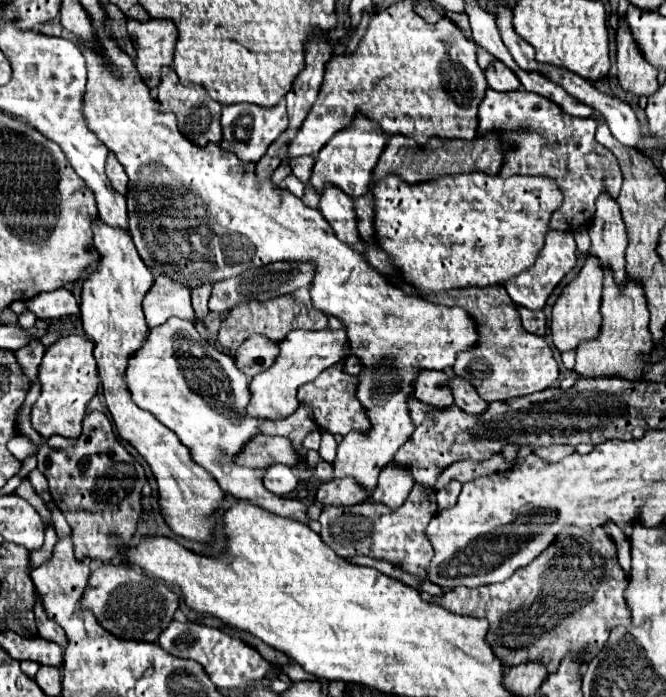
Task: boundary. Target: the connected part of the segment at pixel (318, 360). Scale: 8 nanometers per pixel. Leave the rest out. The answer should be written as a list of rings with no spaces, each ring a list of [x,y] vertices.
[[[339,328],[339,330],[319,330],[319,332],[311,332],[311,330],[293,330],[287,334],[287,338],[283,342],[279,342],[279,358],[275,360],[275,364],[257,374],[251,382],[251,402],[247,406],[247,416],[259,418],[259,420],[279,420],[279,418],[287,418],[289,414],[293,414],[299,408],[299,400],[297,400],[297,390],[299,386],[315,380],[325,368],[331,368],[335,364],[339,364],[343,358],[347,358],[347,330]]]

